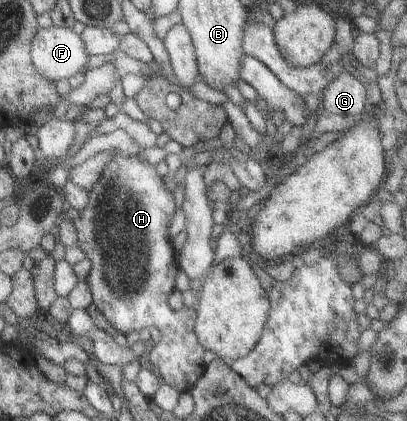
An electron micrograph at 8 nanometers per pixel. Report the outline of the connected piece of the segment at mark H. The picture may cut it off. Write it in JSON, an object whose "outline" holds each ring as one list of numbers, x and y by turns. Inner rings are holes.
{"outline":[[115,152,111,158,102,166,100,170,100,174,95,180,95,184,91,187,91,190,87,191,87,204,85,204,85,208,83,210,78,211,78,216,76,219,72,220,73,226,76,229,76,245,80,247,82,251,84,251,84,257,89,259,91,262,91,268,85,277,84,281,89,287,89,292,91,293,91,300,93,306,103,314,103,318,107,320,107,324,113,328,113,330,117,330,118,333,123,332,123,334,128,334,131,332,135,332,141,330,141,328,157,328,159,330,159,334,161,334,161,338,157,340,157,343,151,344,149,349,147,350,147,365,151,368,155,369,155,373,163,378,163,382,175,388,180,392,188,391,192,384,197,382,197,379,201,374,203,374,203,369,205,364,203,363,203,351,204,348,197,342,193,325,195,320,196,312,193,308,182,307,180,310,172,310,167,304,167,298,171,292,173,292,173,282,175,282,175,274,177,274,177,264,176,261,173,260,175,257,175,250,169,242,167,236,167,226,169,222,171,222,171,218,174,213,174,201,173,194,168,191,163,183,163,178,157,174,155,170,155,165,147,164,145,162,140,162,135,160,135,156,129,156,129,154,123,154,123,152]]}

